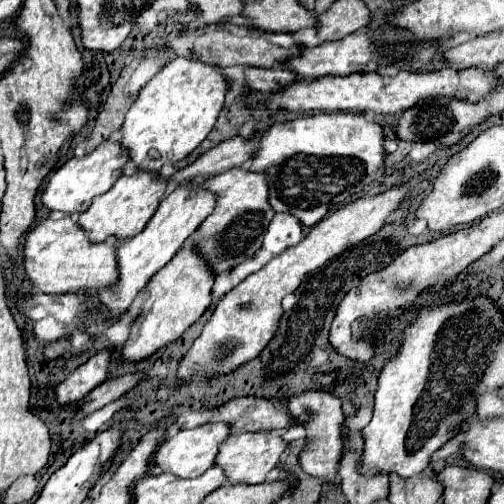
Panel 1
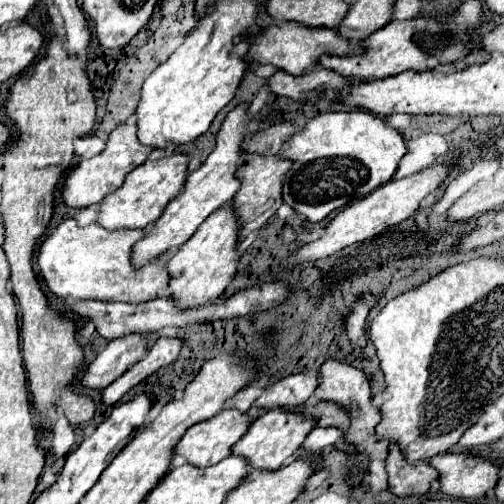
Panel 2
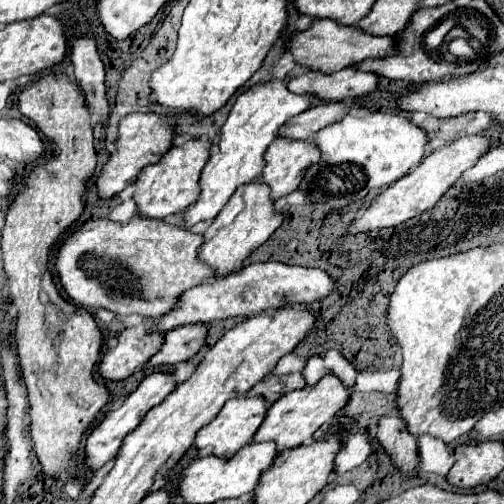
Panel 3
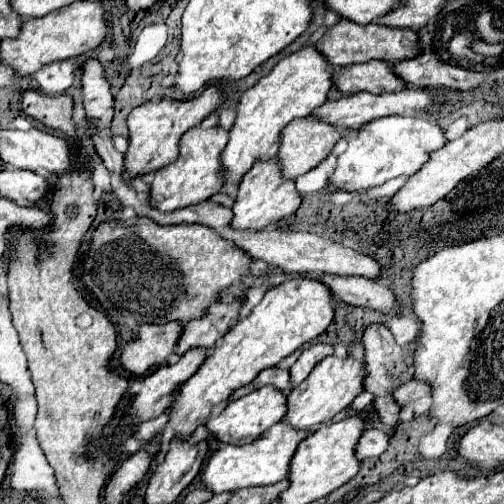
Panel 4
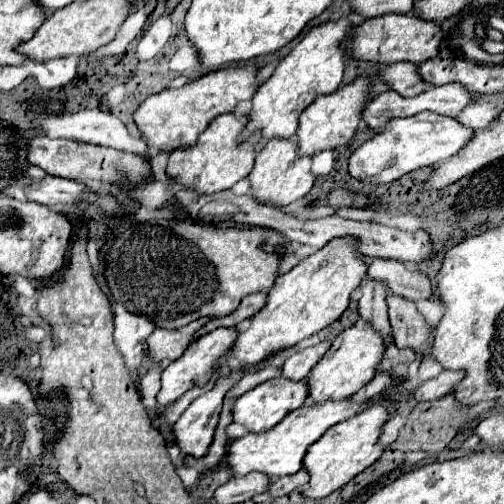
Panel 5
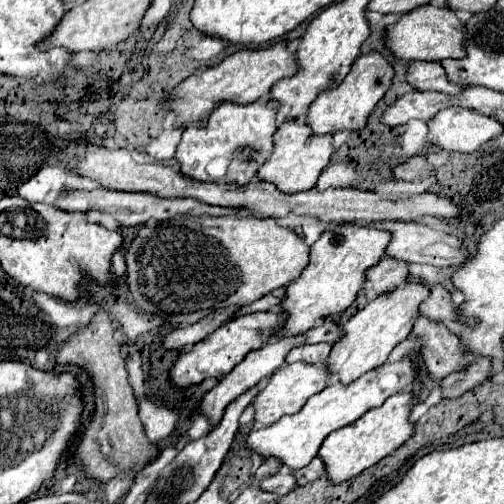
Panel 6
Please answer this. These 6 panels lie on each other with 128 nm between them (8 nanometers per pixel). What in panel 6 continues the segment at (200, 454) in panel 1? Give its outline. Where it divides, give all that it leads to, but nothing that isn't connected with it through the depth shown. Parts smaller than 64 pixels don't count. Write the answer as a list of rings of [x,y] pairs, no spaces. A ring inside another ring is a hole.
[[[296,362],[296,364],[286,364],[282,368],[278,368],[272,376],[268,386],[256,396],[254,408],[256,408],[256,416],[254,420],[260,424],[274,424],[278,422],[284,414],[296,414],[304,402],[308,402],[310,396],[318,394],[320,390],[324,390],[330,384],[328,380],[328,372],[324,372],[324,364],[322,366],[314,366],[314,364],[304,364],[304,362]]]

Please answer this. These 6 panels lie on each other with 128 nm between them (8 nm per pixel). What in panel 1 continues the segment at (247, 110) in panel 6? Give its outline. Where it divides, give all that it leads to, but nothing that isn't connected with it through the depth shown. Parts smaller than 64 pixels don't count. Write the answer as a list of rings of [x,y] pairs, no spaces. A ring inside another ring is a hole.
[[[136,170],[132,174],[124,174],[118,178],[118,182],[102,196],[96,196],[86,212],[78,216],[78,224],[88,232],[92,242],[102,242],[108,236],[116,238],[132,238],[140,234],[148,220],[152,218],[152,212],[156,212],[158,202],[166,194],[168,180],[160,176],[160,172],[144,172]]]

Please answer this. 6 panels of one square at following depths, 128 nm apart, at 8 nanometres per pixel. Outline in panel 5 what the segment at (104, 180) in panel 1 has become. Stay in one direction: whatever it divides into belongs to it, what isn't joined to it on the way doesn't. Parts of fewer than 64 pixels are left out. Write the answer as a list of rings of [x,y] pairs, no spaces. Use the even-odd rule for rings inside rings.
[[[230,64],[228,68],[220,68],[192,80],[180,88],[166,88],[154,96],[150,96],[136,112],[134,120],[144,134],[144,140],[150,146],[150,156],[158,150],[176,150],[182,146],[190,146],[198,140],[200,132],[206,130],[210,120],[220,114],[234,112],[236,104],[242,100],[250,100],[258,90],[258,72],[260,66],[246,64]]]

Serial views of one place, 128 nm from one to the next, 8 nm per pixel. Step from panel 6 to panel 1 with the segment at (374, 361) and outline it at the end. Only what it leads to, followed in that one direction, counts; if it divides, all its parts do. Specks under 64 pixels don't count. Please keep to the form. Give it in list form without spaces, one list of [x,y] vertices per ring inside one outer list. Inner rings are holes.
[[[244,432],[244,434],[236,434],[230,436],[218,452],[216,464],[220,464],[226,472],[226,478],[230,484],[238,484],[238,482],[246,482],[246,484],[260,484],[266,480],[268,472],[280,462],[282,454],[288,450],[288,442],[272,432]]]

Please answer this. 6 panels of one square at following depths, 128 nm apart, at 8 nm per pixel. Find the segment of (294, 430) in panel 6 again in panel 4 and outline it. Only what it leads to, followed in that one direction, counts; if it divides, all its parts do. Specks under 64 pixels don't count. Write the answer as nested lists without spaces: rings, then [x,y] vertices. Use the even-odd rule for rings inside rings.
[[[274,424],[268,428],[260,438],[256,438],[252,444],[224,444],[220,446],[212,458],[208,460],[204,472],[202,472],[202,482],[216,494],[226,492],[226,490],[240,490],[248,486],[268,486],[276,484],[280,480],[286,480],[290,460],[308,432],[292,432],[292,428],[284,428],[284,424]]]

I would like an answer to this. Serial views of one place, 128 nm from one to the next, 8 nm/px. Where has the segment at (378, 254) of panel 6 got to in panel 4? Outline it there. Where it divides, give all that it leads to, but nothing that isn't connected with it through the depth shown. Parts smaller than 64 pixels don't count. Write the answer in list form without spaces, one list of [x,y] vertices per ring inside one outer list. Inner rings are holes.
[[[292,278],[270,288],[262,302],[224,334],[212,356],[204,360],[198,372],[180,388],[172,404],[170,426],[176,434],[188,436],[196,426],[208,420],[212,404],[226,402],[230,392],[250,384],[264,368],[276,366],[282,358],[296,352],[304,342],[320,336],[334,320],[332,292],[316,278]]]

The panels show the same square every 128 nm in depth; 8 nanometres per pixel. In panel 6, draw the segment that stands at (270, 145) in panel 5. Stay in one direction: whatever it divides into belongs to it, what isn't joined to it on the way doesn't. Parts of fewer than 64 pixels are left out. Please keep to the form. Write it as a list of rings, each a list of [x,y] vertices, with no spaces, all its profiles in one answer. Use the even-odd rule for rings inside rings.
[[[300,118],[286,120],[278,126],[278,132],[274,134],[274,154],[270,160],[258,170],[260,180],[274,182],[282,192],[302,192],[316,184],[320,172],[330,162],[330,156],[334,152],[332,148],[332,136],[312,136],[312,128],[308,128],[306,122]]]

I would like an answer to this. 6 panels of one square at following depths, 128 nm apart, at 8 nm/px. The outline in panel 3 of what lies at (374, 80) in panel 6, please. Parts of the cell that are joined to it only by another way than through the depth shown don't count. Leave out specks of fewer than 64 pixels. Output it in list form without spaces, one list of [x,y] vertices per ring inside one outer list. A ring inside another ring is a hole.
[[[278,136],[266,150],[266,168],[262,180],[272,188],[272,200],[278,200],[298,188],[304,172],[320,160],[320,150],[308,140],[288,140]]]

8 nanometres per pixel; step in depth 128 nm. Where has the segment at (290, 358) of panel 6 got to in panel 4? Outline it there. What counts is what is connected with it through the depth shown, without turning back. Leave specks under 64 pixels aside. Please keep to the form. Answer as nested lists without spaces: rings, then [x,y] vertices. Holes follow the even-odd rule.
[[[314,344],[314,346],[302,350],[302,354],[298,356],[298,360],[296,360],[294,366],[290,368],[290,380],[292,380],[292,384],[294,384],[294,386],[300,384],[300,382],[312,372],[312,368],[314,368],[324,356],[330,356],[332,352],[334,352],[334,348],[328,346],[328,344]]]

